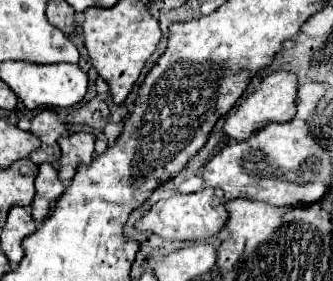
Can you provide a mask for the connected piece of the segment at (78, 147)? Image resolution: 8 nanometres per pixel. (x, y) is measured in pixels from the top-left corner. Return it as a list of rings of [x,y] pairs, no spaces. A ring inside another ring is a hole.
[[[79,131],[59,139],[61,159],[59,159],[59,179],[71,181],[79,169],[79,165],[89,165],[93,161],[95,135],[87,131]]]

